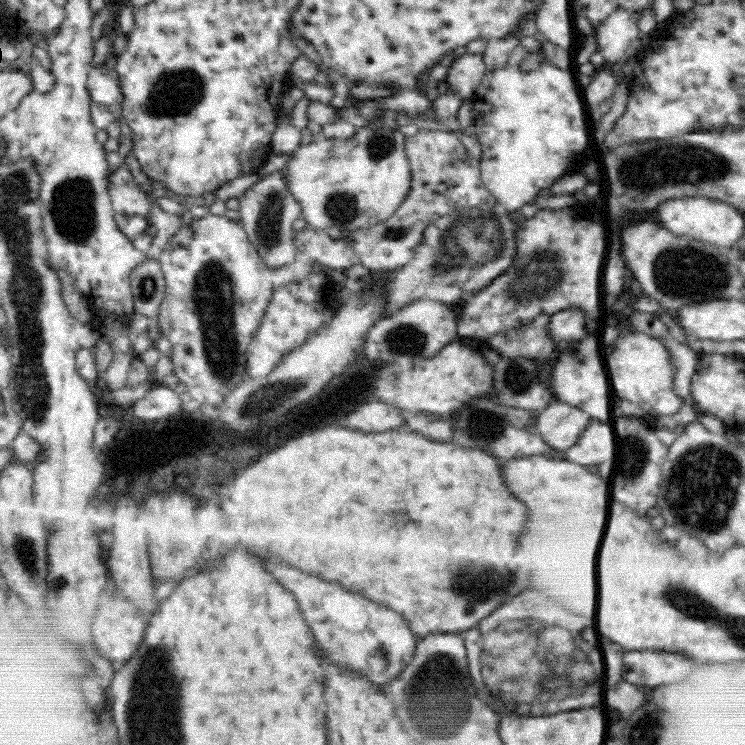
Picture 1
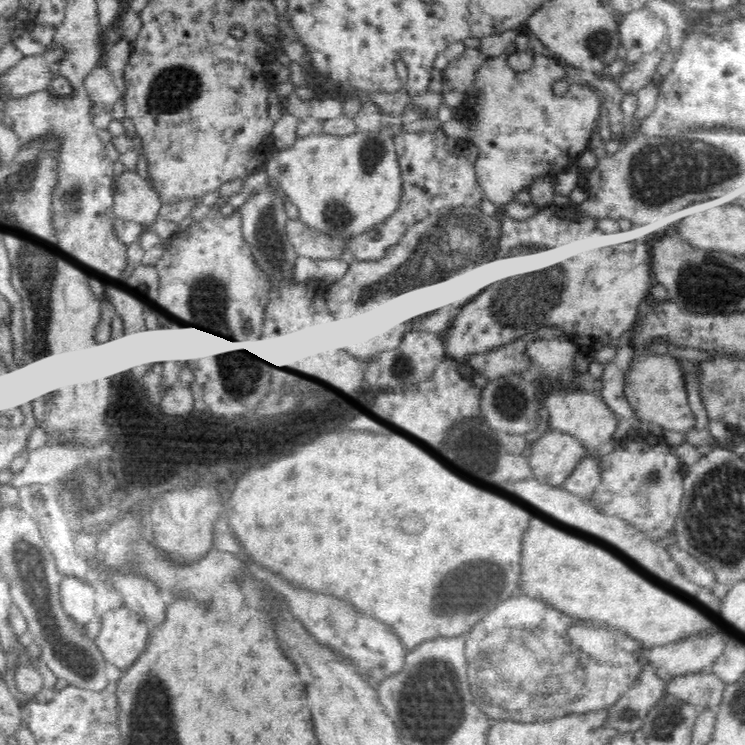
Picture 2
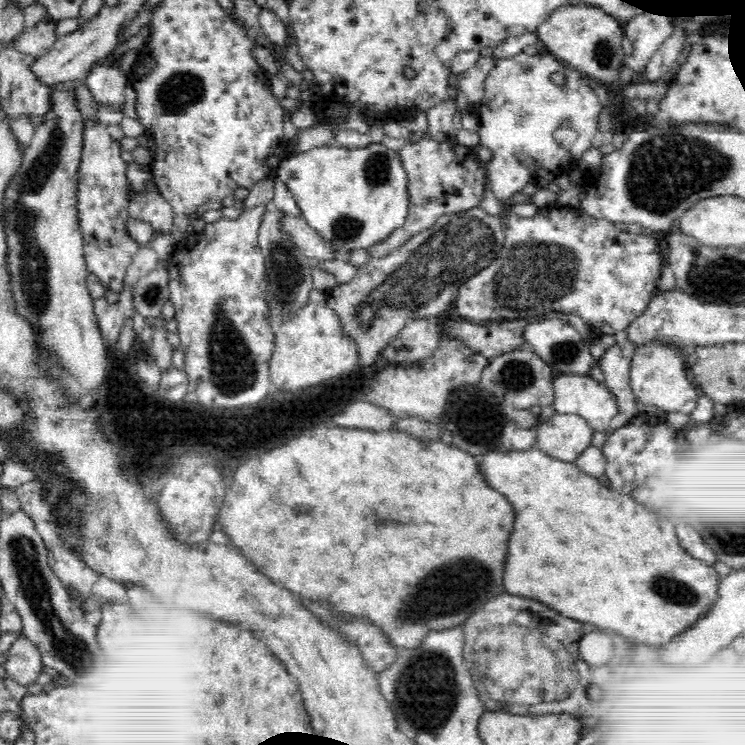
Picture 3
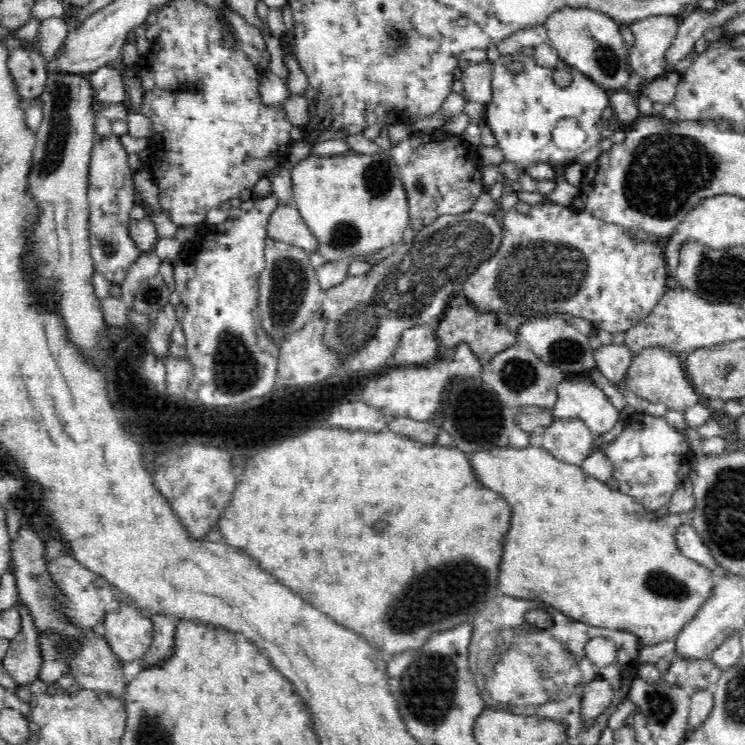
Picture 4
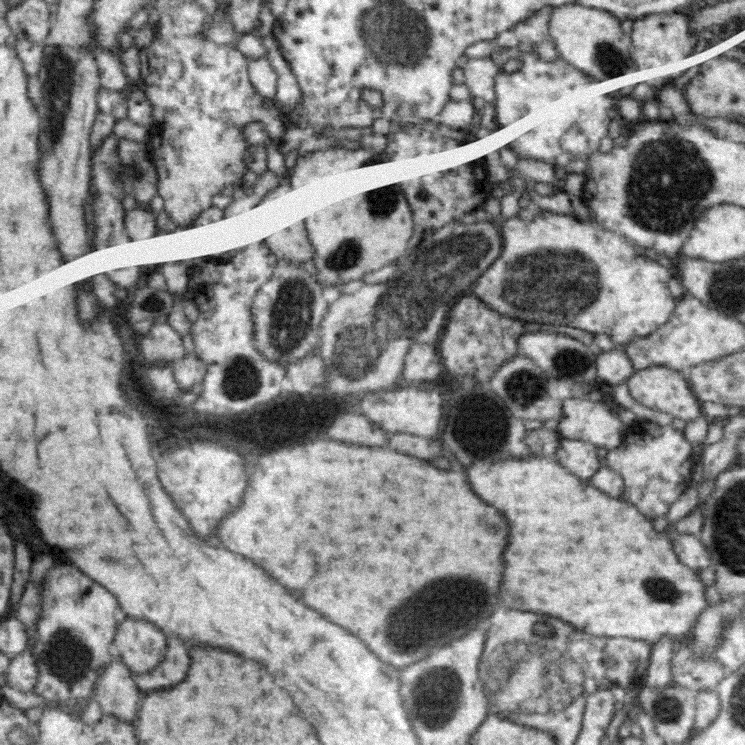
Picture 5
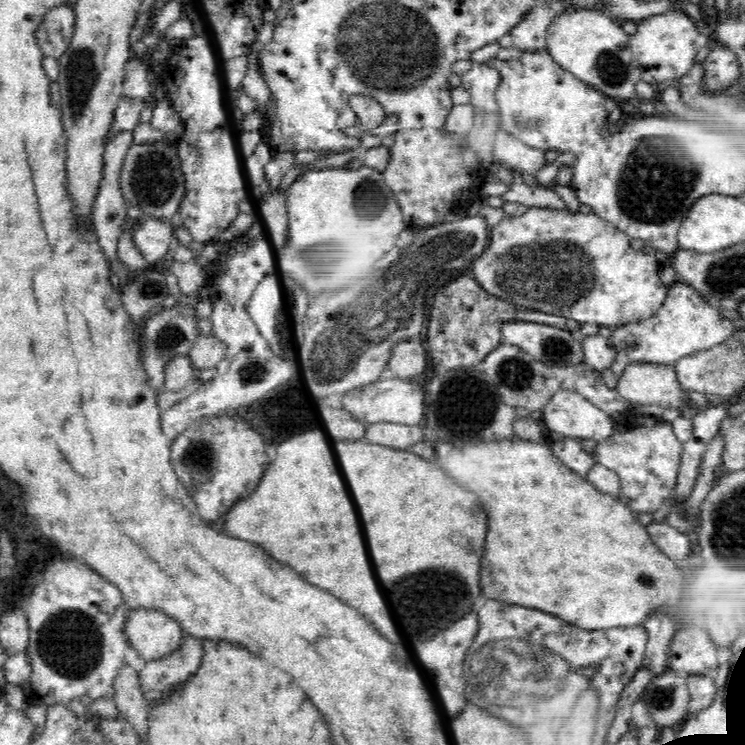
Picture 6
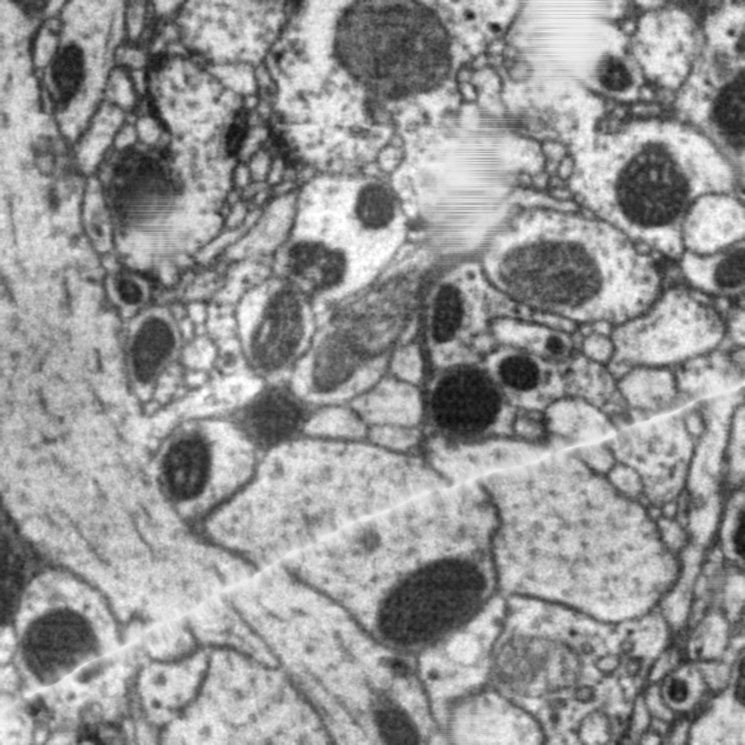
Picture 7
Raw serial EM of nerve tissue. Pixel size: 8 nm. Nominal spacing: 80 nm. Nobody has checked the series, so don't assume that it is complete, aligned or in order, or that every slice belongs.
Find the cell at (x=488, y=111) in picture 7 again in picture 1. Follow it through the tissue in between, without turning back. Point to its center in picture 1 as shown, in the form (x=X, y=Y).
(x=467, y=71)

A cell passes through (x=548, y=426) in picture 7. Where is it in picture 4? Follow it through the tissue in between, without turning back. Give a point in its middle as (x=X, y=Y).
(x=575, y=399)

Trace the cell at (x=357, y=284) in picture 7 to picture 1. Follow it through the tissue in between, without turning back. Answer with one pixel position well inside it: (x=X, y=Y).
(x=344, y=183)

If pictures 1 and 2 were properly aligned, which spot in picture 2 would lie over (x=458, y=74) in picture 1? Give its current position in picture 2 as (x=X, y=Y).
(x=450, y=67)

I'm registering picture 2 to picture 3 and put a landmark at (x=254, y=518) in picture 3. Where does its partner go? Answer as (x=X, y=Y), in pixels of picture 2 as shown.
(x=261, y=525)

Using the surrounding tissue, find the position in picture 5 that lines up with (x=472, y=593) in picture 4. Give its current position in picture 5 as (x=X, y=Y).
(x=477, y=606)

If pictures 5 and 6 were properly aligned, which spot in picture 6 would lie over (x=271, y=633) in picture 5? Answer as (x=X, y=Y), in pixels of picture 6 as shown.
(x=277, y=617)

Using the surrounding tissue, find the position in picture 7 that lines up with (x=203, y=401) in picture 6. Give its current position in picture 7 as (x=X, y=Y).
(x=185, y=408)

